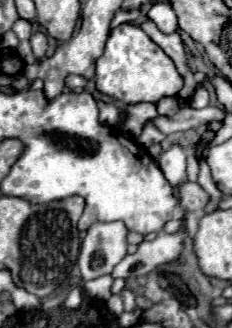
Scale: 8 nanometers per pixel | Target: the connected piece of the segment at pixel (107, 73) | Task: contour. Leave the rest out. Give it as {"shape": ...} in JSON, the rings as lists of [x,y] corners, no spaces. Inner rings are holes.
{"shape":[[[122,23],[110,31],[106,49],[96,61],[96,89],[116,99],[122,105],[134,105],[142,101],[160,101],[162,97],[174,97],[182,89],[184,81],[172,59],[134,23]]]}

